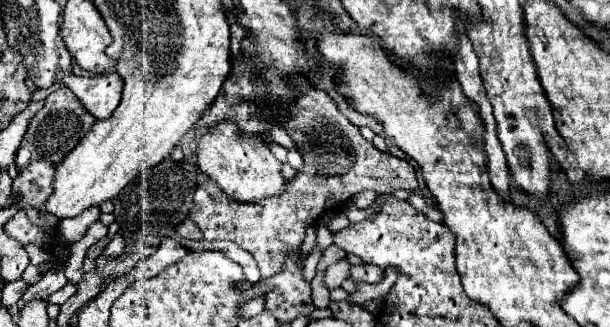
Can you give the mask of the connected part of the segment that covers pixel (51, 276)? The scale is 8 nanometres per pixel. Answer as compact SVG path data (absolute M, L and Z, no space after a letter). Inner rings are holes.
M56 268L56 270L46 272L46 274L40 278L40 282L38 282L38 284L32 284L32 286L24 292L22 300L18 300L18 310L22 310L28 302L32 302L32 300L36 300L36 298L48 298L52 292L60 290L66 282L68 282L68 280L66 280L62 268Z

